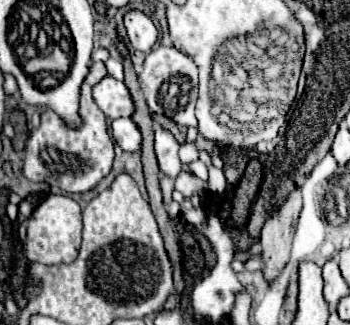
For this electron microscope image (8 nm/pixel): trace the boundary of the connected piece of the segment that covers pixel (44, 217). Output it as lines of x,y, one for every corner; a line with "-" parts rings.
50,195
28,219
28,237
24,243
26,257
44,265
72,263
78,257
82,241
82,211
80,205
66,195

